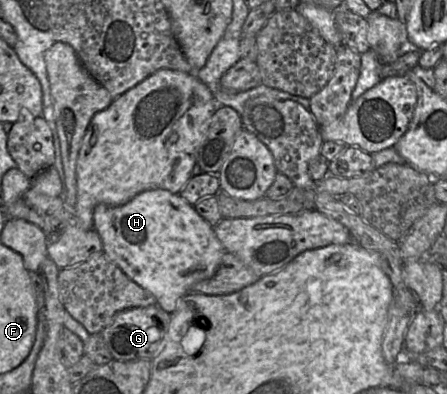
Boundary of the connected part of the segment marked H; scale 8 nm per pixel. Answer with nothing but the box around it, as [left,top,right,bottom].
[93,189,225,313]

